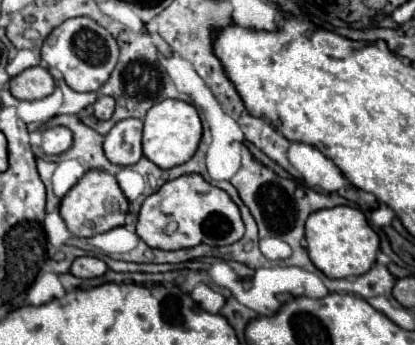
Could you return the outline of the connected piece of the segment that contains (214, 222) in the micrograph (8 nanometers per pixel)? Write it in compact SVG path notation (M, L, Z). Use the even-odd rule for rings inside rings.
M192 173L192 175L182 175L178 179L164 183L160 191L146 197L138 215L136 235L148 247L166 249L166 251L196 247L200 243L210 247L222 247L222 245L236 243L244 235L244 223L242 223L238 207L226 195L226 191L206 183L200 175ZM168 221L178 223L178 229L172 235L162 233Z

